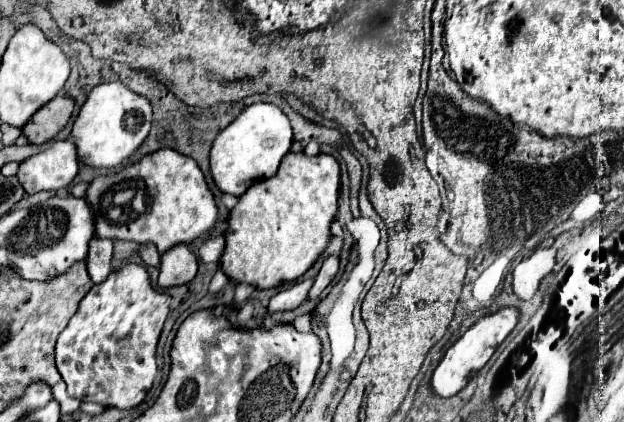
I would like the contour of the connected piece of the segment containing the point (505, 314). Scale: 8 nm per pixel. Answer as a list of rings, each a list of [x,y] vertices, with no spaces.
[[[500,309],[498,313],[494,315],[488,315],[484,319],[480,319],[476,325],[472,325],[448,351],[446,355],[442,357],[442,361],[438,363],[438,367],[434,369],[432,373],[432,379],[430,379],[430,387],[432,387],[432,393],[436,397],[452,397],[456,395],[462,387],[466,387],[466,383],[470,381],[470,377],[474,377],[486,363],[488,359],[492,357],[492,353],[496,351],[496,347],[508,337],[508,333],[514,329],[518,321],[518,311],[516,309]]]

